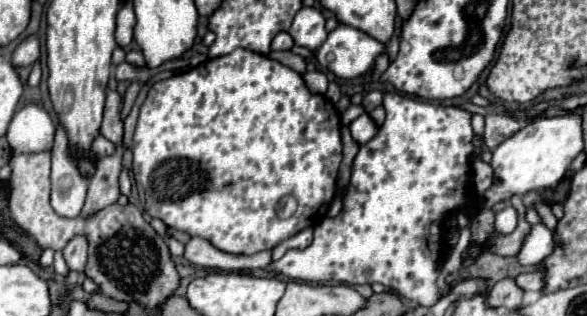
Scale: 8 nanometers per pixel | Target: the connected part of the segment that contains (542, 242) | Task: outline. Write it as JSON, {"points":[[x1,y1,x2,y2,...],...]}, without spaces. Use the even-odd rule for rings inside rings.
{"points":[[537,223,531,225,531,231,525,235,523,245,515,257,519,265,529,267,543,261,551,251,553,251,553,235,543,223]]}

